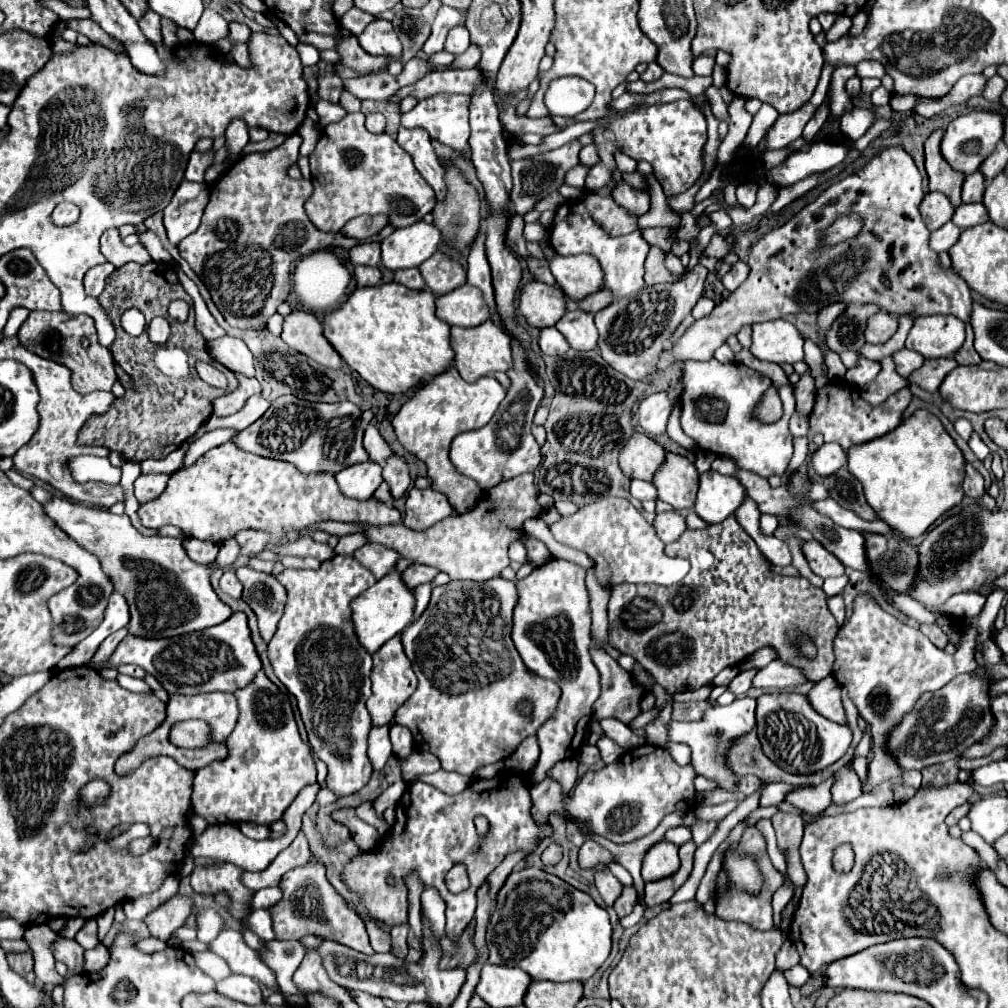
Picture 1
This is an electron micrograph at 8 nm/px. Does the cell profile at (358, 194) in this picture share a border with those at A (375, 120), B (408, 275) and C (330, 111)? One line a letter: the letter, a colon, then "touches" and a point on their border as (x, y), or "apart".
A: touches (369, 130)
B: apart
C: touches (336, 121)

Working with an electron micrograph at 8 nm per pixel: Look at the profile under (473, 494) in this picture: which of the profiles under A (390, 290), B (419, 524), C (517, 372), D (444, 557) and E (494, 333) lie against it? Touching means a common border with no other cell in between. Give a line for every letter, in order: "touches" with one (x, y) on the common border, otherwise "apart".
A: touches (434, 377)
B: touches (443, 495)
C: touches (465, 432)
D: touches (473, 507)
E: touches (467, 380)

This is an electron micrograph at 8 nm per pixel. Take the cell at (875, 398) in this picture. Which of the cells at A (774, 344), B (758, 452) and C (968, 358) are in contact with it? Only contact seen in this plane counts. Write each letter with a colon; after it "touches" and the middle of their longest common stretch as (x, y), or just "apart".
A: apart
B: apart
C: apart

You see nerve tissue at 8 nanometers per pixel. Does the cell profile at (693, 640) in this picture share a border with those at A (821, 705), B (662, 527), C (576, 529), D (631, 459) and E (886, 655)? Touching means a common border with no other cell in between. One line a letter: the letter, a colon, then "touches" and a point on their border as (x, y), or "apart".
A: touches (822, 679)
B: touches (677, 538)
C: touches (660, 584)
D: apart
E: touches (833, 650)

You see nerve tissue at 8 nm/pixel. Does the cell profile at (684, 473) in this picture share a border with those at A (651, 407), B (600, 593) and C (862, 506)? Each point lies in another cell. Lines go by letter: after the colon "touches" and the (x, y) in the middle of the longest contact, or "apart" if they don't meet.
A: apart
B: apart
C: apart

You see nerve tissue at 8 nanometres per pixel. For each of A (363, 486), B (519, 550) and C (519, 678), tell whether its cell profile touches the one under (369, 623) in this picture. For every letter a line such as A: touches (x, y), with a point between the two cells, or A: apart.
A: apart
B: apart
C: touches (406, 627)

